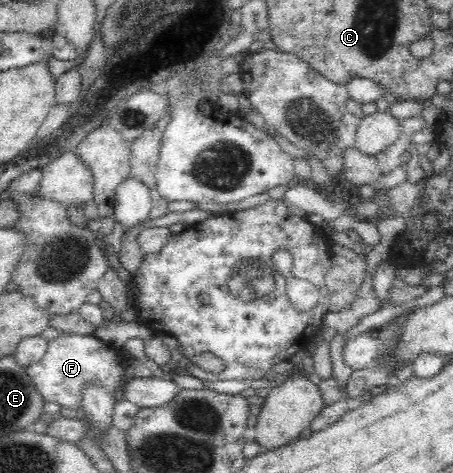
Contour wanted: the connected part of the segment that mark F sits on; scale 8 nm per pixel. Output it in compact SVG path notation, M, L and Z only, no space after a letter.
M61 333L48 343L41 361L27 367L27 373L45 401L77 409L82 404L86 385L103 385L111 395L119 397L121 386L126 381L124 372L127 365L128 361L121 353L119 355L119 352L94 335Z

